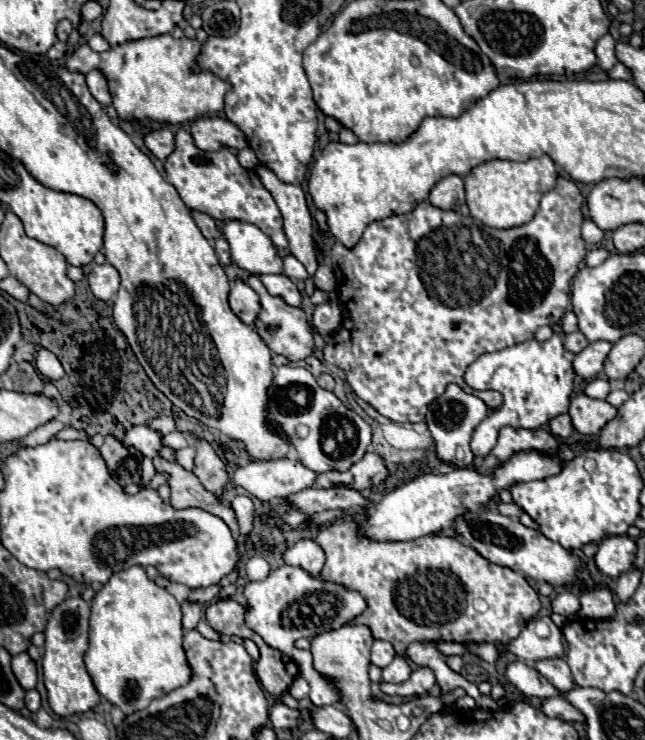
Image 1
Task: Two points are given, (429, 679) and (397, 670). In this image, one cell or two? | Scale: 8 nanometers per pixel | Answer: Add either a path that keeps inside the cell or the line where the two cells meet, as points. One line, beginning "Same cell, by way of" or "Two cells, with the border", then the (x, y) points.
Two cells, with the border (382, 681), (393, 684), (403, 684), (403, 682), (406, 682), (409, 679), (409, 676), (411, 676), (412, 672)

